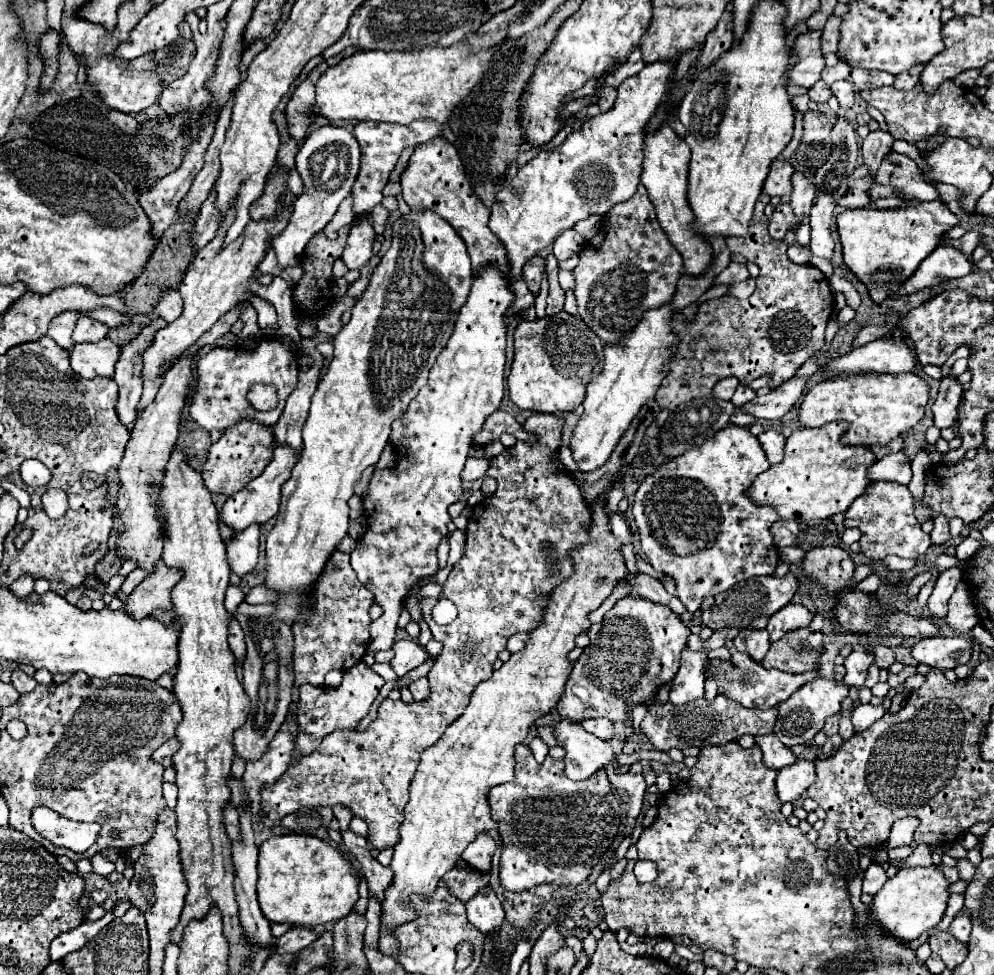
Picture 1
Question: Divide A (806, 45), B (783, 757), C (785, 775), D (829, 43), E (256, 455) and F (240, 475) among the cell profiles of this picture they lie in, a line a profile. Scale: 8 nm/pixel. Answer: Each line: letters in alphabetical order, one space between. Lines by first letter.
A
B
C
D
E F

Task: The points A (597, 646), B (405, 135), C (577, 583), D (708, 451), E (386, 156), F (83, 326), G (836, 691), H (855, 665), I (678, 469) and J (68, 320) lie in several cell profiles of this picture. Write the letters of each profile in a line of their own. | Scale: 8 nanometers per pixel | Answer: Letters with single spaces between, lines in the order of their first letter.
A
B E
C
D I
F
G
H
J

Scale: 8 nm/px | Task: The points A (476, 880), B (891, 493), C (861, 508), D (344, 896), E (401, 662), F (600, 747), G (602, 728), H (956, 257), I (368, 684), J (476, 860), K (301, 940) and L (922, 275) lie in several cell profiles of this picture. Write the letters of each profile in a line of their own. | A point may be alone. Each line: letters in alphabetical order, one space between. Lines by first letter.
A
B C
D
E
F
G
H L
I
J
K

